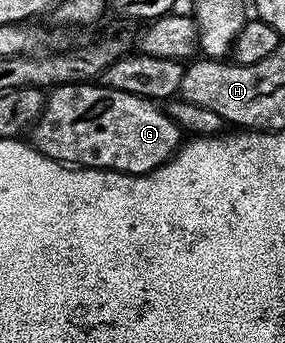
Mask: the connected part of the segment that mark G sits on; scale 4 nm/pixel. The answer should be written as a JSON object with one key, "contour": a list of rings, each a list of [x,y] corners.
{"contour":[[[67,83],[53,86],[45,98],[45,108],[32,126],[32,144],[53,161],[71,167],[114,169],[117,173],[151,173],[169,161],[183,144],[184,134],[161,104],[140,95],[109,89],[101,83]]]}

